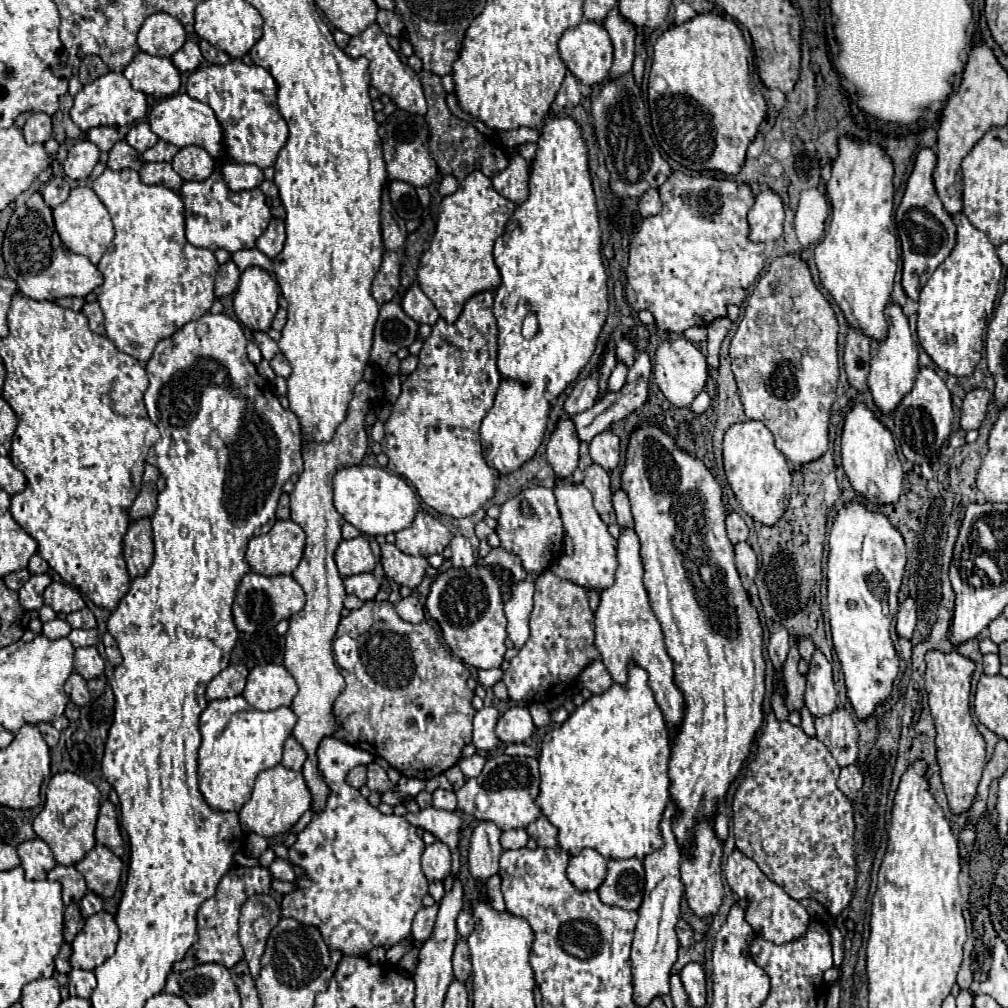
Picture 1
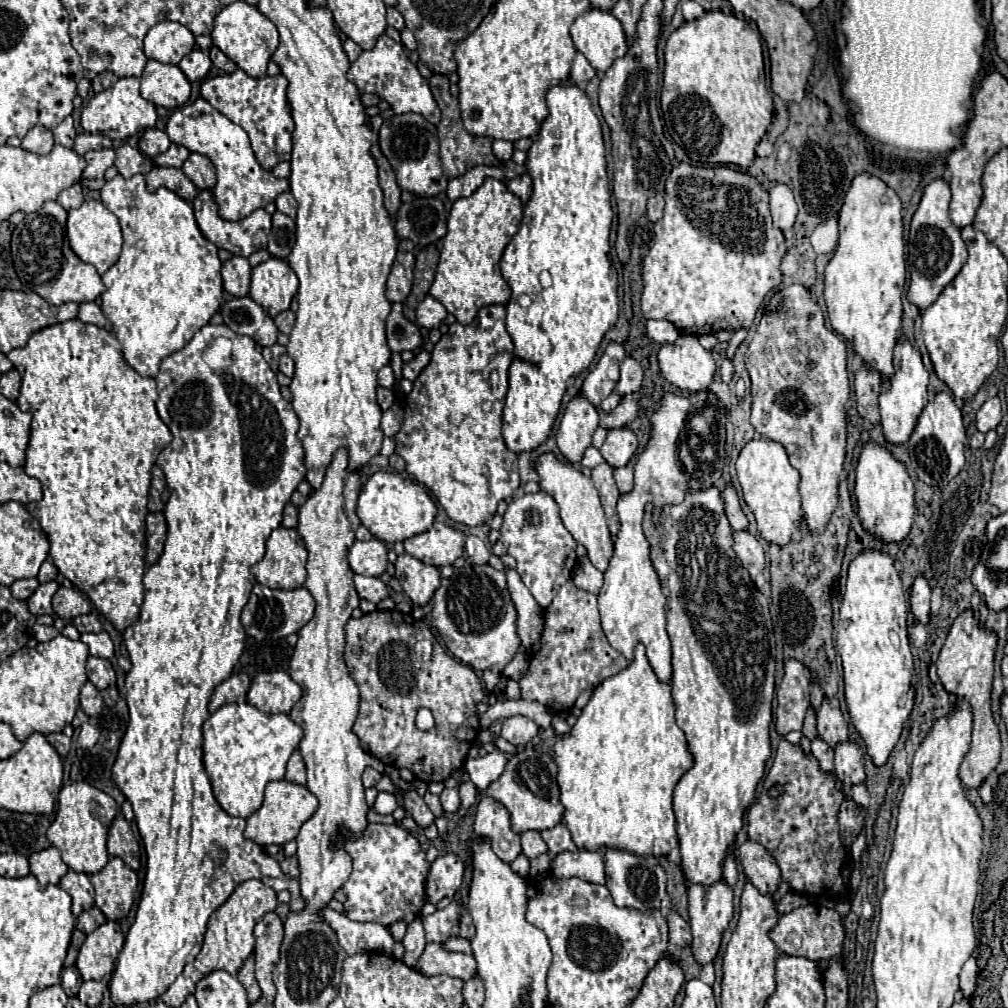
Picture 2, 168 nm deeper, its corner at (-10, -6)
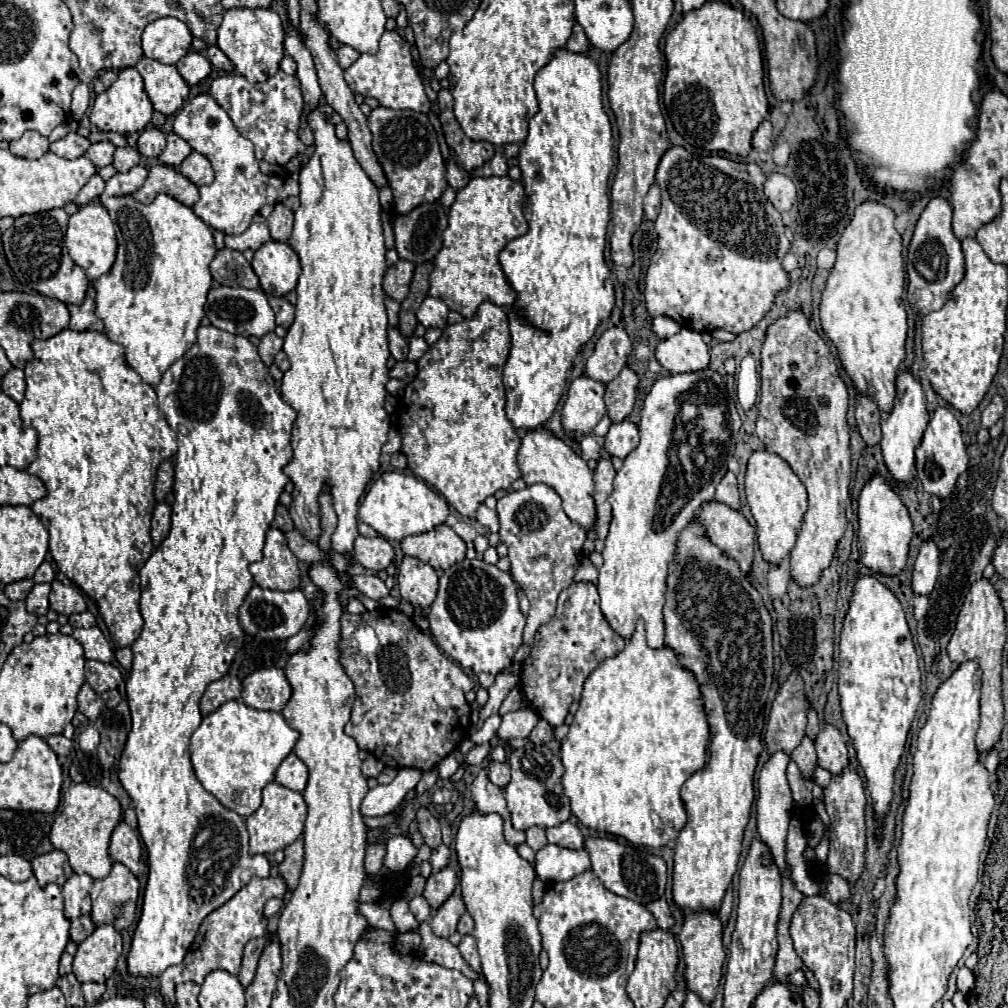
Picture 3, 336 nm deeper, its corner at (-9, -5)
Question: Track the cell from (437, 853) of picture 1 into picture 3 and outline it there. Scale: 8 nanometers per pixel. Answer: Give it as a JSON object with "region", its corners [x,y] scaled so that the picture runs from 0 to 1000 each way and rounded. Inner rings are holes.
{"region":[[[443,859],[439,863],[436,863],[434,867],[428,867],[424,871],[424,879],[422,879],[422,885],[420,885],[420,891],[424,891],[426,899],[430,903],[434,903],[451,883],[453,879],[453,869],[451,865]]]}

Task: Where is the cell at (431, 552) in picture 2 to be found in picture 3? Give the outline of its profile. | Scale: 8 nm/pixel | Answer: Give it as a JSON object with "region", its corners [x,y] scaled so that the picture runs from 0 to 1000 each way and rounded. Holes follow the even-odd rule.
{"region":[[[438,520],[422,530],[410,530],[400,534],[398,544],[404,552],[416,554],[430,563],[439,565],[461,554],[461,538],[443,520]]]}

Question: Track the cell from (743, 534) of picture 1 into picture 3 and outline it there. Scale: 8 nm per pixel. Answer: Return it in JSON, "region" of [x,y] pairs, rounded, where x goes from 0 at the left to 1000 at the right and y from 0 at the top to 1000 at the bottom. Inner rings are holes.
{"region":[[[721,468],[717,472],[717,476],[713,478],[711,482],[711,488],[709,488],[709,496],[711,498],[719,498],[721,502],[733,506],[733,488],[731,488],[731,474],[727,468]]]}

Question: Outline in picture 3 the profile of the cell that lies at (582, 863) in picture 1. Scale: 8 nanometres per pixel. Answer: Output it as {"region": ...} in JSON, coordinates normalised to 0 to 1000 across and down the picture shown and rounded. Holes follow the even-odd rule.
{"region":[[[543,837],[531,845],[531,865],[539,875],[561,875],[586,861],[580,843],[563,843],[553,837]]]}

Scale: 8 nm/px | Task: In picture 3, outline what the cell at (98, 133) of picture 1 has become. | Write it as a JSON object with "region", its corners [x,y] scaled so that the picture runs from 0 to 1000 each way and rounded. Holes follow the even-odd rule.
{"region":[[[68,131],[64,137],[53,141],[53,143],[49,145],[49,149],[51,149],[53,153],[57,153],[57,155],[74,159],[74,157],[78,157],[88,145],[90,145],[90,141],[88,141],[86,137],[74,133],[74,131]]]}

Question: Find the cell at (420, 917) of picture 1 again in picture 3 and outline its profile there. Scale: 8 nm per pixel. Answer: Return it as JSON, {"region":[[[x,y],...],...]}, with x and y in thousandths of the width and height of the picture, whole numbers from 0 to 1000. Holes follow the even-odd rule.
{"region":[[[451,887],[445,889],[441,893],[441,897],[426,913],[430,927],[438,929],[438,931],[445,931],[453,923],[453,915],[459,905],[461,905],[461,897],[459,897],[457,889],[451,889]]]}

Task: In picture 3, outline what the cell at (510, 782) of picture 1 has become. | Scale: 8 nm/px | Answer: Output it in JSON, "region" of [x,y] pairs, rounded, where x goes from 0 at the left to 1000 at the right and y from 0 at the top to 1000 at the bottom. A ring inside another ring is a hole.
{"region":[[[521,738],[519,742],[513,742],[505,750],[507,760],[507,776],[501,782],[503,800],[507,806],[507,815],[511,823],[523,823],[527,819],[553,819],[566,810],[564,792],[559,788],[557,770],[559,770],[559,758],[557,752],[551,750],[543,740],[533,738]]]}

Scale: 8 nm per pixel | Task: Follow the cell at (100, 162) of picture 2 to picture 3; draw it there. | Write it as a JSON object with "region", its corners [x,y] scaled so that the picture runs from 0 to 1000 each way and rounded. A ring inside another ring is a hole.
{"region":[[[96,141],[96,143],[90,143],[90,145],[88,145],[88,149],[84,151],[84,155],[86,155],[96,167],[102,167],[102,165],[110,163],[112,151],[114,151],[114,145],[112,145],[110,141]]]}

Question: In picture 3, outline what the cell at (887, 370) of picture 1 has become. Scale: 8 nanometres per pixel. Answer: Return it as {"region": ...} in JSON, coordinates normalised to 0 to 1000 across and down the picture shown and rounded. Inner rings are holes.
{"region":[[[896,367],[890,373],[890,393],[888,393],[888,403],[884,411],[880,411],[878,417],[874,417],[874,446],[876,446],[876,456],[884,472],[896,480],[902,482],[906,476],[906,462],[908,462],[908,444],[914,440],[914,433],[922,421],[922,409],[918,405],[918,393],[914,381],[908,377],[908,373],[900,367]]]}

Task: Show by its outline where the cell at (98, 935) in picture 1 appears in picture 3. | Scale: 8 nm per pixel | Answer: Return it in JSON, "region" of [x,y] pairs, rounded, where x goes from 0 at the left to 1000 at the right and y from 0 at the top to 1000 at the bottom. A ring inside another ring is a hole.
{"region":[[[96,919],[74,944],[72,966],[82,974],[104,974],[120,946],[120,927],[112,919]]]}

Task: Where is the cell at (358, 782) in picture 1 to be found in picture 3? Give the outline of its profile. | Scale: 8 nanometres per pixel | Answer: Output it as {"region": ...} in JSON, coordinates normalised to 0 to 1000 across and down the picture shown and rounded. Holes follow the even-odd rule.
{"region":[[[364,750],[364,752],[360,754],[360,768],[362,768],[364,772],[374,772],[378,764],[380,764],[380,758],[378,758],[372,750]]]}

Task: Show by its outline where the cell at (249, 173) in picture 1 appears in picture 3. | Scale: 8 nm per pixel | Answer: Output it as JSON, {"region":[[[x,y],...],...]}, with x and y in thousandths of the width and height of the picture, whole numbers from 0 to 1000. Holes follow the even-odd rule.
{"region":[[[197,93],[188,99],[174,115],[174,133],[188,141],[191,149],[205,155],[213,169],[213,179],[207,185],[199,185],[199,196],[191,204],[191,210],[211,228],[221,232],[241,232],[251,214],[263,202],[281,200],[287,194],[297,192],[297,181],[289,175],[265,175],[257,169],[257,161],[251,153],[251,141],[241,137],[225,111],[215,105],[209,93]]]}

